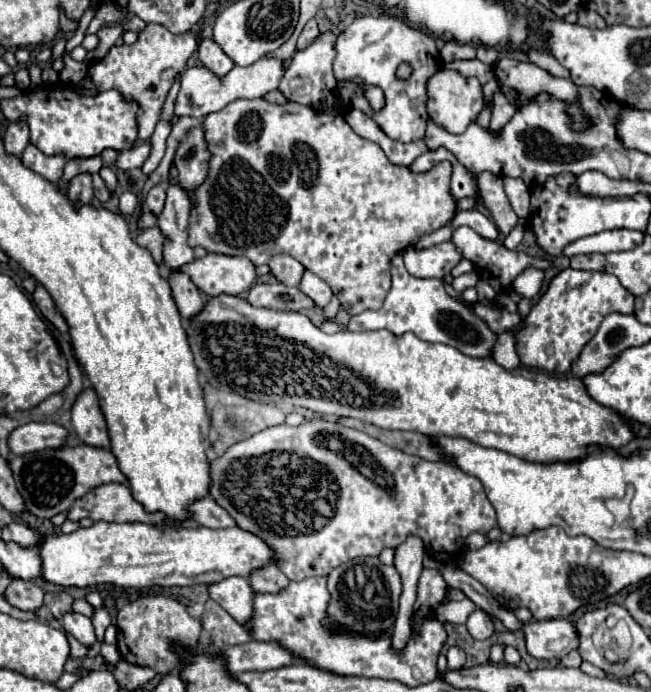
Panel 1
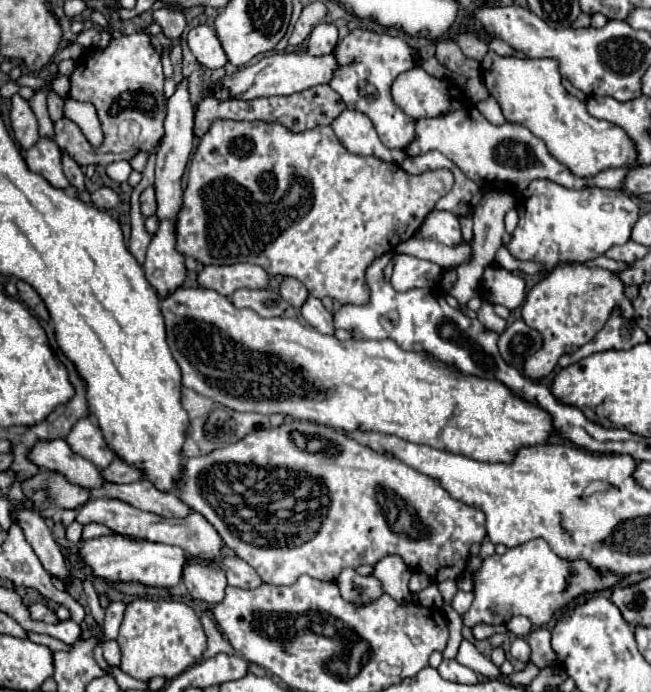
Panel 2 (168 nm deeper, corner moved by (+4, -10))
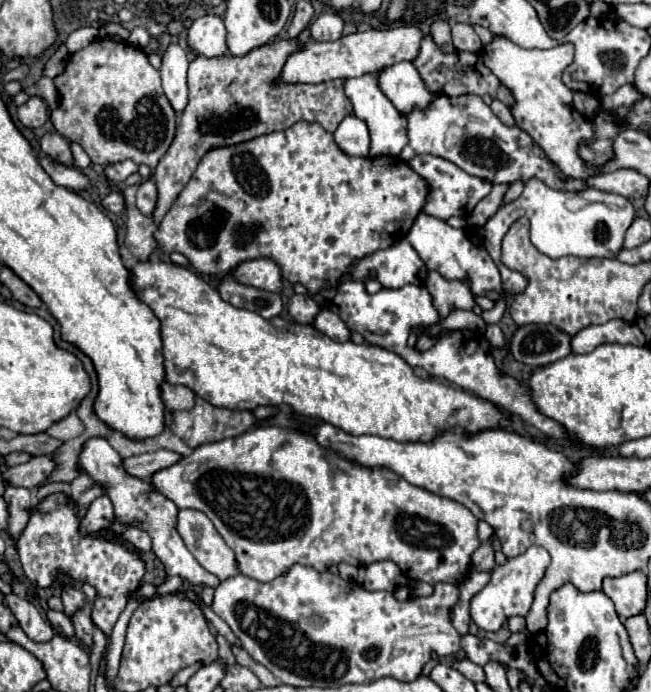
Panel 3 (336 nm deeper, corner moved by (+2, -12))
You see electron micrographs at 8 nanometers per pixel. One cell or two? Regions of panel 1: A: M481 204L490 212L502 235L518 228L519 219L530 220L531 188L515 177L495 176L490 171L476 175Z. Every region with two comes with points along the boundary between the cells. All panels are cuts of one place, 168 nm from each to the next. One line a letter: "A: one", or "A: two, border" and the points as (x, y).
A: two, border (503, 177), (502, 182), (505, 196), (519, 218)

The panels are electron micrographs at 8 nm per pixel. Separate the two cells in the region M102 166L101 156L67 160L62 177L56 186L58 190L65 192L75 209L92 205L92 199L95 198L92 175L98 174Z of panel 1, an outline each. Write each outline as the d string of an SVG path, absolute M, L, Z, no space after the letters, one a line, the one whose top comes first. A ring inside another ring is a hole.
M101 156L67 160L63 169L62 177L59 182L56 183L56 186L58 190L65 192L67 189L67 184L70 184L70 180L72 180L72 178L75 178L83 173L90 175L98 174L102 166L103 162Z
M80 174L70 180L67 184L65 194L75 209L80 209L82 206L92 205L93 194L93 179L90 174Z

